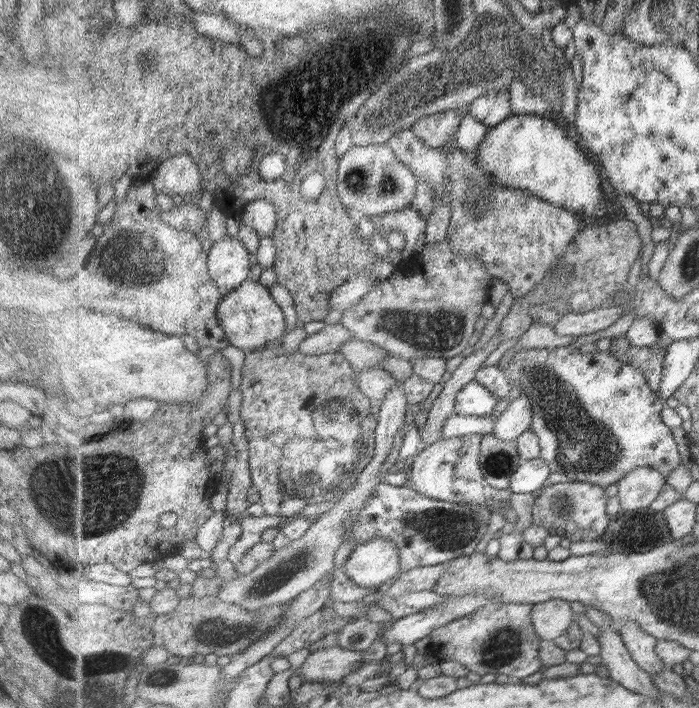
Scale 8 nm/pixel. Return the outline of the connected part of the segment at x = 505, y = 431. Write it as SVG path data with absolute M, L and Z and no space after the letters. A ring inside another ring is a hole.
M519 396L511 400L506 409L496 419L493 434L504 441L517 441L534 421L534 404L530 396Z

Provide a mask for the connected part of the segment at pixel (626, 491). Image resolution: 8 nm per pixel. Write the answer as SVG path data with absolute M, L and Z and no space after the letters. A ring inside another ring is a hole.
M643 467L632 470L616 484L621 508L625 511L651 508L665 485L665 476L657 469Z

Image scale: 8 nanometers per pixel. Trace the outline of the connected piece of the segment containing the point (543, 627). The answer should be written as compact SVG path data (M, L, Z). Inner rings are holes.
M553 599L550 602L533 605L531 617L535 633L542 641L556 641L574 625L575 613L571 610L571 602Z

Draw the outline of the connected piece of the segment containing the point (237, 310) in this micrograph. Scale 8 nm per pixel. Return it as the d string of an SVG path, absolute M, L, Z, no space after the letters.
M251 279L224 295L218 306L218 319L230 344L246 352L263 349L269 342L282 338L287 332L285 314L273 300L269 288Z

